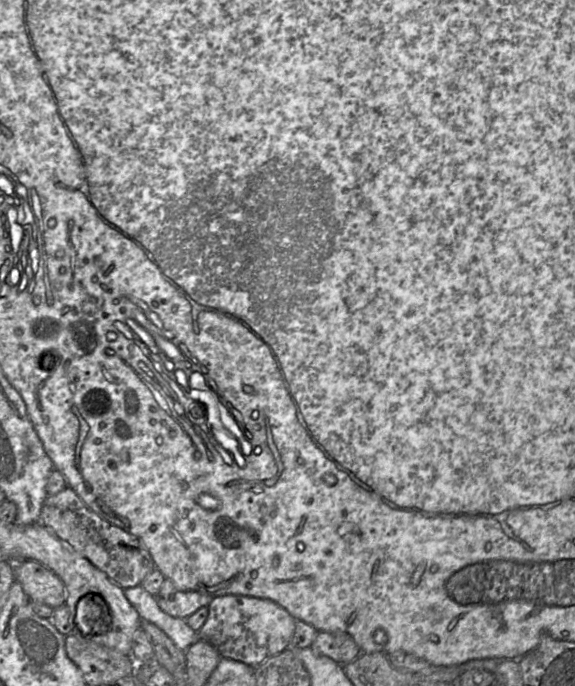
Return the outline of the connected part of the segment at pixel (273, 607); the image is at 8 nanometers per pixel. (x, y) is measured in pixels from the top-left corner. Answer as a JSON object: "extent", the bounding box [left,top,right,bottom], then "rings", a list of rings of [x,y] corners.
{"extent":[198,595,296,667],"rings":[[[222,595],[214,597],[208,608],[207,620],[198,631],[198,637],[214,646],[221,657],[256,667],[290,647],[296,619],[272,600],[245,595]]]}

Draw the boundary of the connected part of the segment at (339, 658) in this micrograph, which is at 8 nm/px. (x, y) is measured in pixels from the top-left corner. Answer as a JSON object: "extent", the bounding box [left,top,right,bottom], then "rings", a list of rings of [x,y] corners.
{"extent":[311,631,362,665],"rings":[[[319,631],[311,648],[341,665],[350,663],[362,653],[355,640],[344,632]]]}

